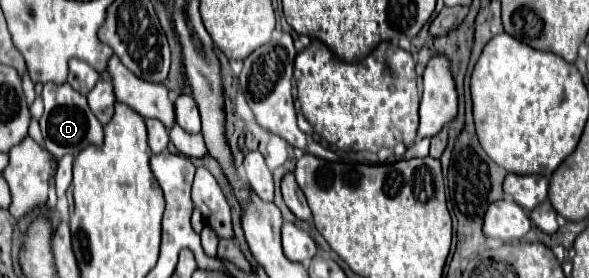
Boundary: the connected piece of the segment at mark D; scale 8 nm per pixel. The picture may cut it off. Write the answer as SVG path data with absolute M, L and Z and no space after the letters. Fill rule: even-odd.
M68 82L44 84L42 100L44 100L44 114L40 118L40 128L42 128L42 136L46 140L46 148L54 158L62 158L64 154L78 156L78 152L82 152L86 146L102 144L104 132L102 132L98 118L88 108L86 96L76 92Z

